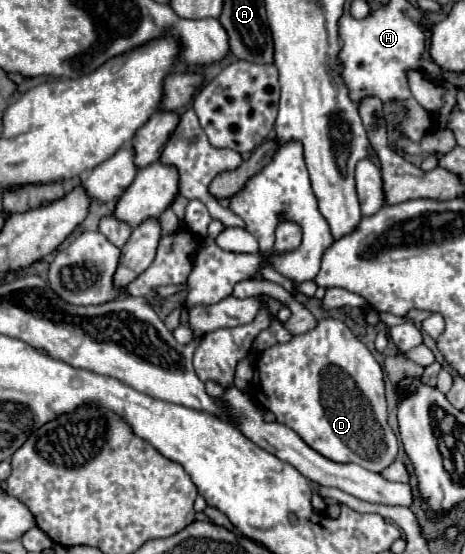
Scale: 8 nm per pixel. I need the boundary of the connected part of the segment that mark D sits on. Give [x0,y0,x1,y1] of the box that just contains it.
[251,319,397,473]

